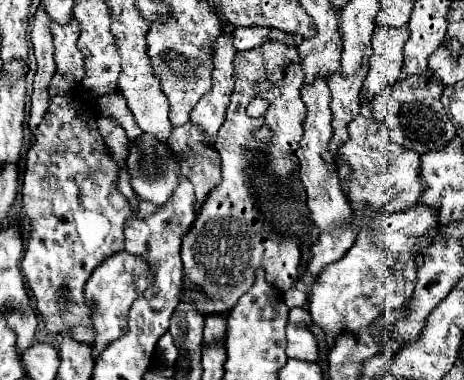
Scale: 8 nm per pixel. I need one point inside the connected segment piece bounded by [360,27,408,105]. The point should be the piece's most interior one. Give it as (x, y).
(384, 70)

